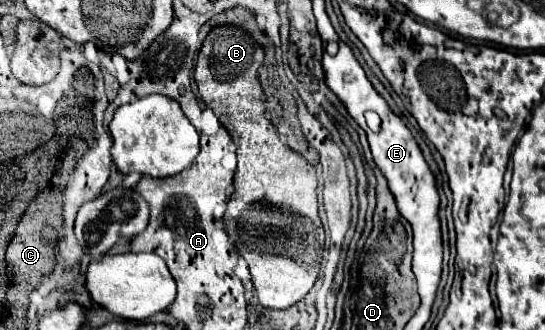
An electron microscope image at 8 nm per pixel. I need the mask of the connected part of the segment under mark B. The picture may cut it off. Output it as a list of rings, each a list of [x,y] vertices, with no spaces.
[[[218,25],[204,39],[204,45],[202,45],[200,53],[198,53],[198,63],[196,63],[196,69],[194,69],[194,79],[196,79],[198,93],[200,93],[202,101],[216,113],[216,117],[220,119],[220,123],[224,125],[224,129],[230,133],[230,137],[236,143],[236,155],[238,155],[238,171],[234,175],[236,191],[232,193],[232,197],[228,201],[228,209],[224,213],[224,229],[226,229],[228,237],[234,241],[238,253],[246,259],[246,263],[250,267],[252,283],[256,287],[256,295],[258,295],[260,305],[268,307],[268,309],[290,309],[292,305],[296,305],[312,289],[312,285],[314,285],[314,281],[318,277],[318,269],[320,269],[320,261],[322,261],[322,249],[324,249],[324,229],[322,229],[322,223],[320,223],[320,217],[318,217],[318,203],[316,203],[316,185],[318,185],[316,169],[302,155],[298,155],[290,147],[282,145],[274,125],[264,117],[264,105],[262,105],[262,99],[260,99],[262,97],[262,87],[258,83],[258,67],[262,65],[262,59],[264,59],[264,49],[242,27],[238,27],[238,25]]]

